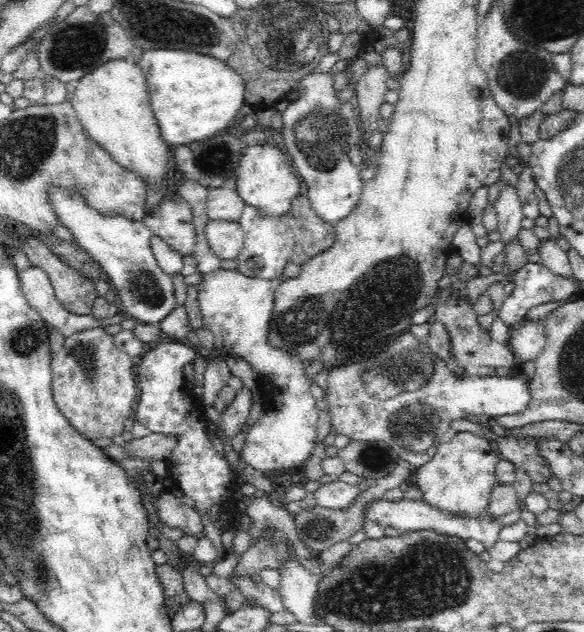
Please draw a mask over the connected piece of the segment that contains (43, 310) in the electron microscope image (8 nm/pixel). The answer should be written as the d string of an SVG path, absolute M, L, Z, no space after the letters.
M31 266L24 269L19 278L28 303L40 312L41 317L50 328L56 329L65 339L86 329L105 328L120 324L126 319L122 312L105 320L97 319L92 314L78 315L70 313L57 300L50 278L40 267Z

